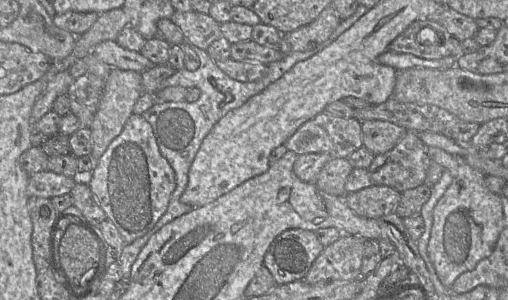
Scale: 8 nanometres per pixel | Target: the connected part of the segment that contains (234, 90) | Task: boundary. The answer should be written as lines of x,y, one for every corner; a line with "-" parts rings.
194,45
190,46
199,56
199,68
194,71
189,71
186,68
178,70
173,75
162,81
157,92
160,92
163,89
171,86
181,86
187,89
198,88
201,91
198,100
191,103
185,100
180,102
154,103
153,106
145,111
142,115
152,127
161,154
164,156
164,158
167,159
174,170
176,188
171,195
166,212
157,221
151,231
143,237
136,239
132,243
125,244
119,251
119,259
117,263
122,270
122,280
128,282
128,284
132,264
152,234
157,232
165,224
171,222
175,218
196,208
181,202
180,197
186,188
191,164
204,138
208,135
214,125
228,111
239,108
251,97
261,93
270,84
281,78
295,64
310,58
317,52
317,49
315,49
311,51
294,52
288,55
284,55
281,60
267,65
267,73
262,79
253,82
241,82
224,73
216,65
215,61
209,56
207,51

